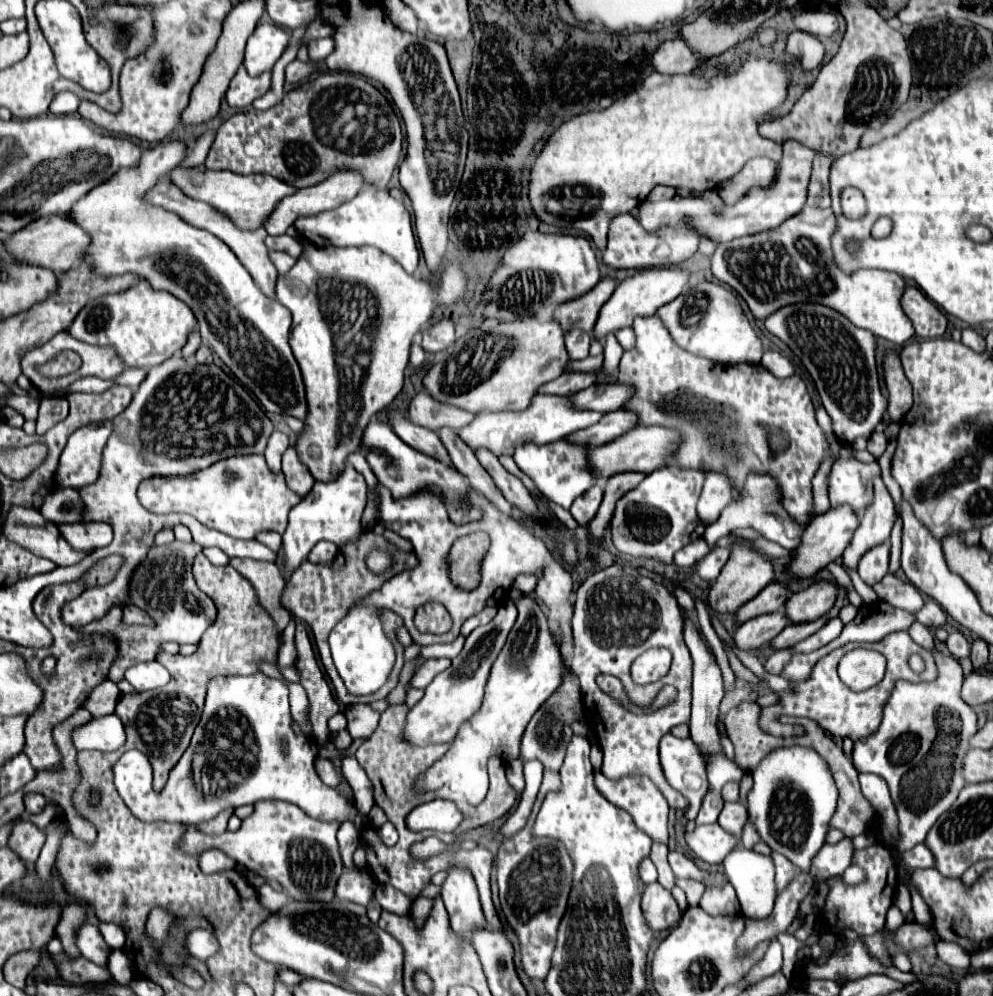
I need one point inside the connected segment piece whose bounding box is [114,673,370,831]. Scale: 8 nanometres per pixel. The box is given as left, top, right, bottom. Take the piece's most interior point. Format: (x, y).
(246, 763)

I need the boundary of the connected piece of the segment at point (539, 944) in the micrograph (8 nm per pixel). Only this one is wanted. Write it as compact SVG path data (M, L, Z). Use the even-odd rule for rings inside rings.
M544 771L544 781L534 803L528 825L518 831L514 837L504 839L498 849L498 887L500 903L506 915L506 921L520 937L522 947L522 965L530 979L544 979L550 969L550 959L556 947L556 931L568 907L568 895L572 889L572 859L562 841L536 839L532 835L534 817L550 791L560 791L560 775Z

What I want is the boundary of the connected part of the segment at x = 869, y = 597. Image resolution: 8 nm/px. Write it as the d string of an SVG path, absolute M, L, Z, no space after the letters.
M842 565L844 570L848 573L850 576L852 583L854 585L855 590L857 593L861 596L861 598L864 601L864 604L870 605L870 603L875 603L877 601L877 595L872 587L869 585L866 585L858 575L857 571L854 571L852 569L848 569L847 567L844 567Z

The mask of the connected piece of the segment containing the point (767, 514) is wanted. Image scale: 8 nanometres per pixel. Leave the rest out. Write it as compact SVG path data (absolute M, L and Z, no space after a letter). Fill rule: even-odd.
M750 475L740 499L732 499L732 503L722 511L720 519L706 527L704 539L708 541L710 547L714 547L718 539L722 539L724 535L730 535L730 531L736 527L754 527L762 537L780 543L788 551L798 547L802 539L802 531L804 531L804 527L800 527L800 523L790 519L790 515L784 511L780 489L776 489L776 483L772 481L770 475Z

